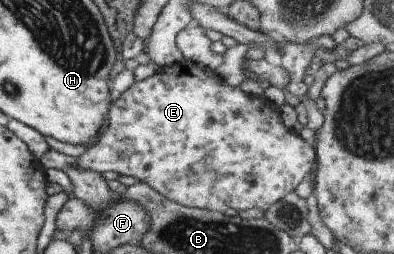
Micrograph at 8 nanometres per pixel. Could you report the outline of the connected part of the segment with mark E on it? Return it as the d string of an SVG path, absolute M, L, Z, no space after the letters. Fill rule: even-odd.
M182 59L179 63L168 65L160 68L156 73L152 74L141 81L134 81L130 88L126 88L116 100L110 101L107 108L108 124L102 136L98 138L98 142L94 146L87 148L87 151L78 156L74 160L74 166L78 170L92 170L92 172L116 172L116 174L124 176L132 176L138 178L146 185L150 185L154 190L158 191L162 196L168 198L172 202L184 205L186 207L194 207L197 209L206 209L223 213L224 210L248 210L248 208L258 208L258 210L266 210L268 206L272 206L274 202L282 200L286 194L292 192L299 182L305 180L308 172L313 169L314 149L304 142L300 135L292 134L286 130L286 126L282 124L278 109L274 105L266 102L262 98L246 95L240 91L238 87L233 88L224 84L224 81L207 69L196 66L196 63Z

